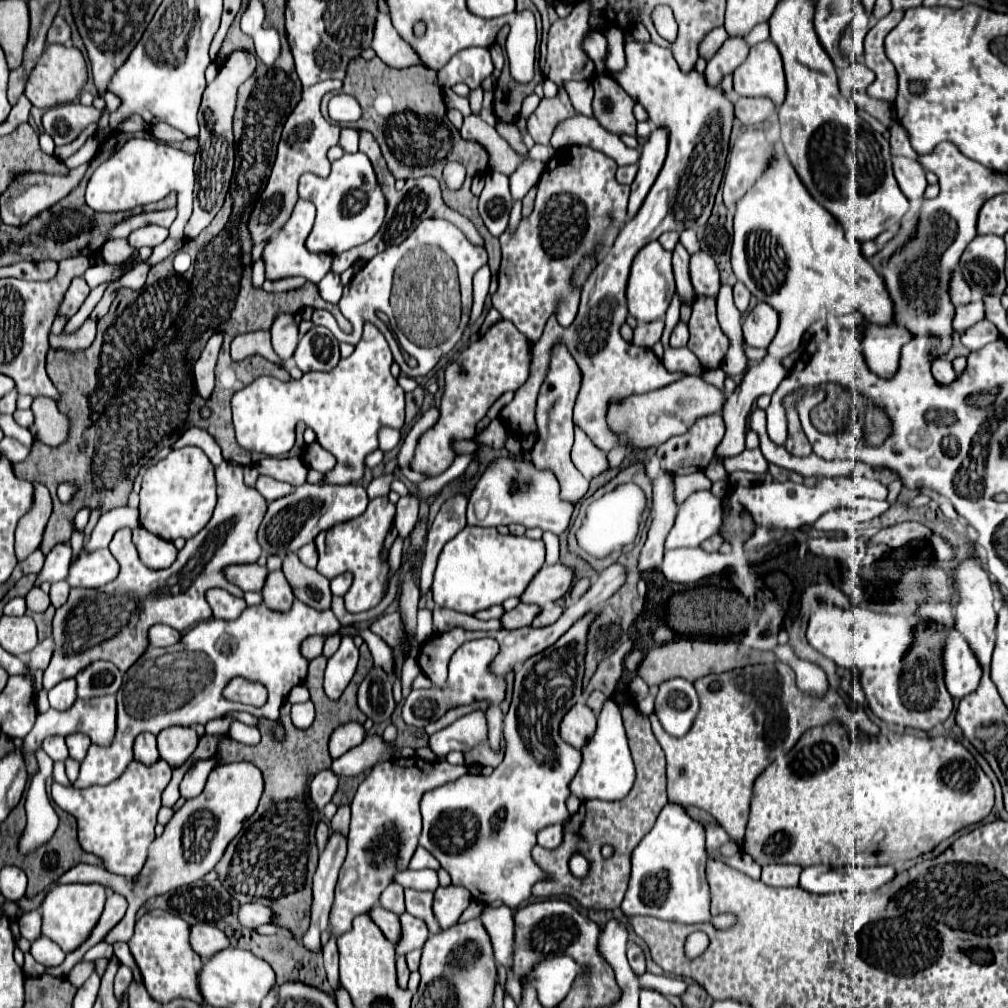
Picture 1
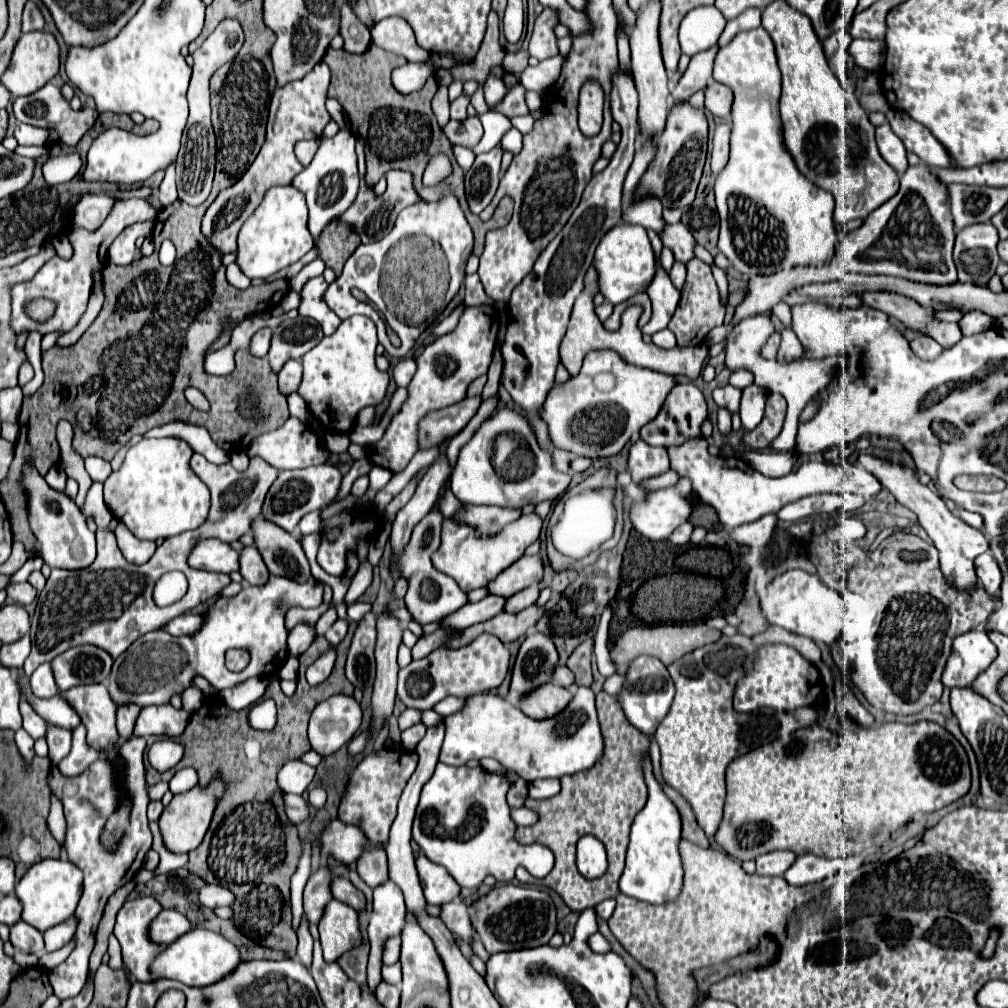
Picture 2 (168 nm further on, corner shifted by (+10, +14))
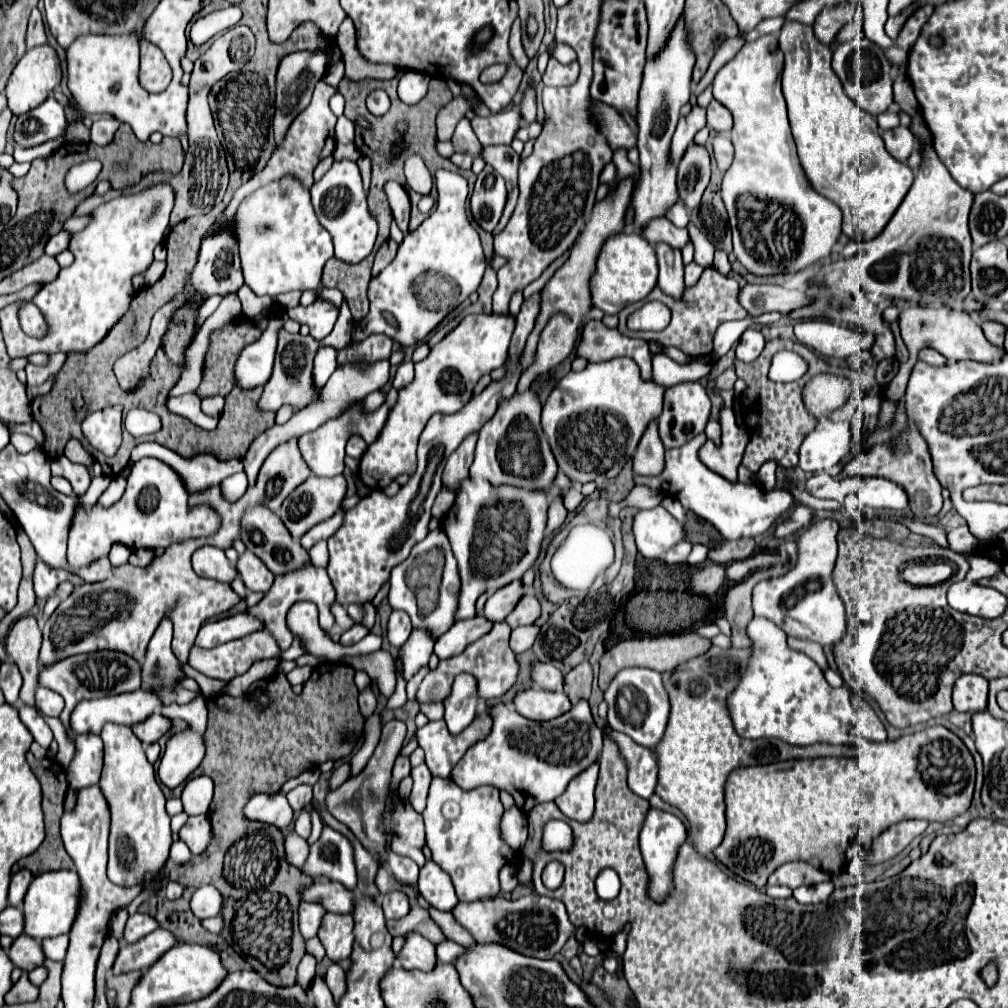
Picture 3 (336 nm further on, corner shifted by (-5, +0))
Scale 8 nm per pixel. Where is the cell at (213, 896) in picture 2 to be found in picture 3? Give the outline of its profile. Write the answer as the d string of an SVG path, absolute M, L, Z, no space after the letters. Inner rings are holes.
M202 886L192 892L190 908L196 918L212 918L220 916L222 910L222 896L212 886Z

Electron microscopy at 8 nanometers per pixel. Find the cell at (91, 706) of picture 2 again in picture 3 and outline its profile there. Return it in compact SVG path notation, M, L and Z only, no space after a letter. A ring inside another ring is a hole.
M108 724L102 730L104 740L104 768L100 790L110 808L110 846L108 846L108 878L118 886L142 886L166 868L172 832L170 816L164 808L166 798L160 784L154 780L154 768L146 760L142 742L128 726Z

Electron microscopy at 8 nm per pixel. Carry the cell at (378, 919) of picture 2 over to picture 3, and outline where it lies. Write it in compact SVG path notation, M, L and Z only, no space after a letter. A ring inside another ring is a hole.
M392 892L392 894L382 896L380 904L384 908L386 918L404 918L410 912L408 898L406 898L406 894L400 894L400 892Z

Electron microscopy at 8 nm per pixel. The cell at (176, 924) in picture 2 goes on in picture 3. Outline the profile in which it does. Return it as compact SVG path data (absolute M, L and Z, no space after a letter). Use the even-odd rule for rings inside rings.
M156 928L154 932L146 934L138 942L120 946L112 972L124 974L130 970L144 970L144 966L150 966L152 962L156 962L156 958L160 958L160 954L164 954L164 950L168 950L168 946L174 946L174 944L176 940L172 934L168 934L168 930Z

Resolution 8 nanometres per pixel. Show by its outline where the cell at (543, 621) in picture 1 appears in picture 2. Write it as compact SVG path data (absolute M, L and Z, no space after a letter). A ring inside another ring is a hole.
M533 586L533 588L525 588L517 594L513 594L511 598L507 598L507 604L505 604L505 612L521 612L529 606L533 606L537 602L537 596L539 596L539 588Z

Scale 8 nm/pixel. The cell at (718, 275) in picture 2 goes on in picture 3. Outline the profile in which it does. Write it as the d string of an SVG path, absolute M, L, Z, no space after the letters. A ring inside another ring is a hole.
M719 248L715 250L713 266L724 275L727 275L732 270L727 254Z

